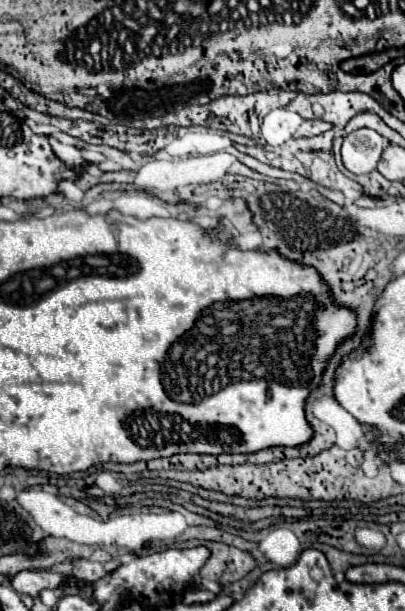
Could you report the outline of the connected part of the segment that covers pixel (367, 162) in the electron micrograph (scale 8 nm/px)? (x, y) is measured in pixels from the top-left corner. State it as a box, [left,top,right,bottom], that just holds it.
[341,128,387,174]

